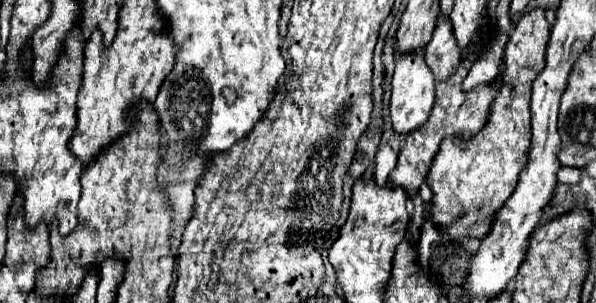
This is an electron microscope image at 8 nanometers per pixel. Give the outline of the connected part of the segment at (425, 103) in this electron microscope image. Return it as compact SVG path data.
M423 51L419 53L401 53L397 57L397 67L393 75L393 93L391 93L391 121L397 133L411 133L427 121L427 115L435 103L435 75L427 67L423 59Z

